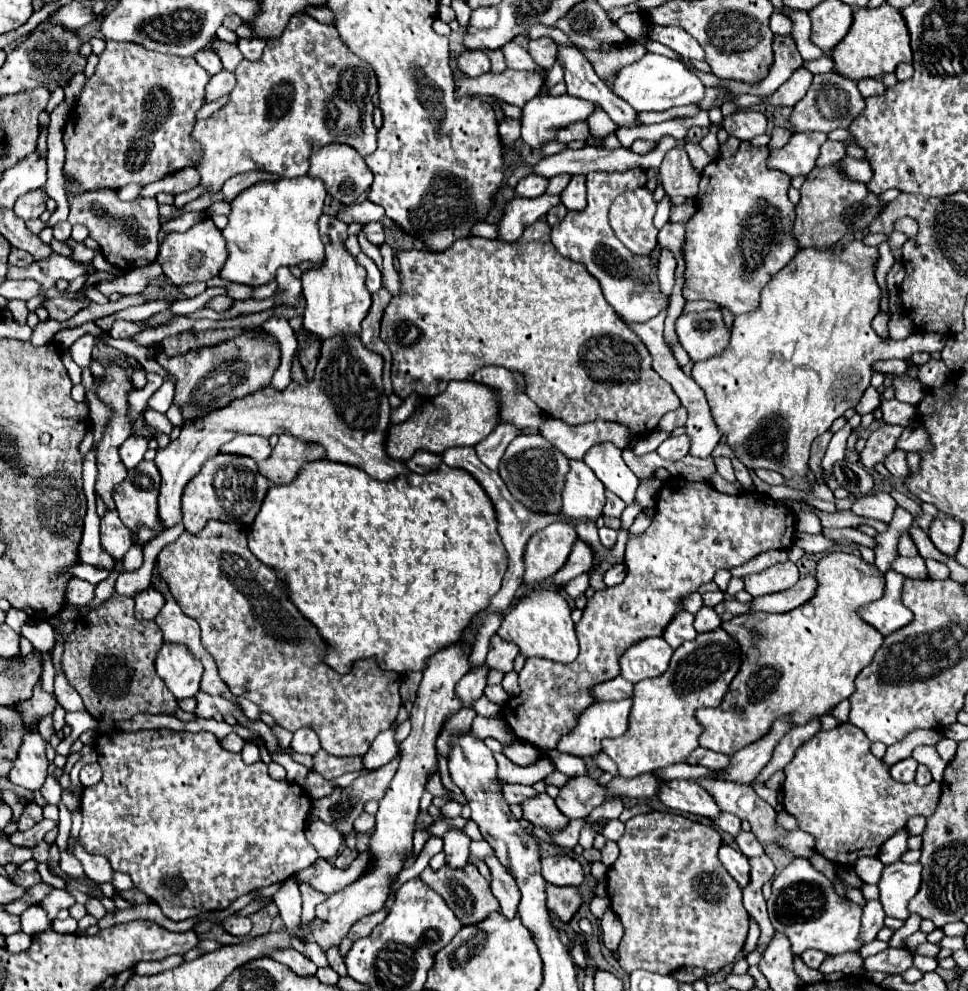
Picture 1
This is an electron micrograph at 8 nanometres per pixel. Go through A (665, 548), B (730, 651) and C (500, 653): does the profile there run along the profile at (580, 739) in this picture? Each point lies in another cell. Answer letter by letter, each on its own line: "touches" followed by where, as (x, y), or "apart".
A: touches (575, 723)
B: touches (625, 729)
C: apart

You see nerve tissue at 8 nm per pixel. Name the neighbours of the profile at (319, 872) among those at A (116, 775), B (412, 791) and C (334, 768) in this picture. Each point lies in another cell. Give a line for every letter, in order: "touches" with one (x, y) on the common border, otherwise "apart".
A: touches (304, 868)
B: touches (353, 879)
C: apart

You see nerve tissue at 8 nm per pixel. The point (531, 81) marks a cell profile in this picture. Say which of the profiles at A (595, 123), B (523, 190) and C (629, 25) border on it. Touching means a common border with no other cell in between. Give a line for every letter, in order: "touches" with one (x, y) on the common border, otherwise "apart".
A: apart
B: apart
C: apart

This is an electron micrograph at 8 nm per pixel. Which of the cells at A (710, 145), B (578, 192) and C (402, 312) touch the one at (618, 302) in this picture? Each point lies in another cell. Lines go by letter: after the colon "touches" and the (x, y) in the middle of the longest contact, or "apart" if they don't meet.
A: apart
B: touches (586, 198)
C: touches (589, 274)

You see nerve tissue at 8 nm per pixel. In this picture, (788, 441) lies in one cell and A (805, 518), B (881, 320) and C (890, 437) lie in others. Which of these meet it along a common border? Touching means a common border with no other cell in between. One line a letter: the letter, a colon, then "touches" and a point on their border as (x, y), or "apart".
A: apart
B: touches (875, 330)
C: apart

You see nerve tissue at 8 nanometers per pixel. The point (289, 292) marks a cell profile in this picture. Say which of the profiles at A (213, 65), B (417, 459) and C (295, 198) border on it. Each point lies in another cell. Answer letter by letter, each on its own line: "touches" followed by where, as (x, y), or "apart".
A: apart
B: apart
C: touches (278, 269)

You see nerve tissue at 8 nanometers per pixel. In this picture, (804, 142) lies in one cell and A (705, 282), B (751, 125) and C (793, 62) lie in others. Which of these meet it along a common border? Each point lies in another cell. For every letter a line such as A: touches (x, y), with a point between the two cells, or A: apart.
A: touches (774, 168)
B: apart
C: apart

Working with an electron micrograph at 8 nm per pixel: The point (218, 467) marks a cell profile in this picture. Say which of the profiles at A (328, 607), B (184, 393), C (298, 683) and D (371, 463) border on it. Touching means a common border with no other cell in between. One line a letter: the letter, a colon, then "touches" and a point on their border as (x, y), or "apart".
A: touches (261, 505)
B: apart
C: touches (216, 520)
D: touches (189, 480)

